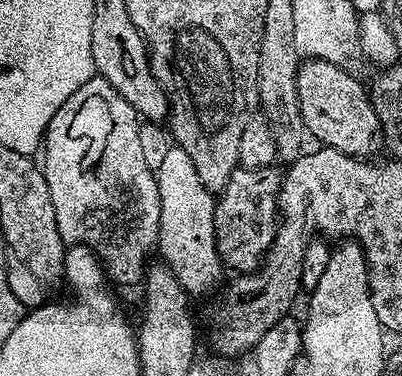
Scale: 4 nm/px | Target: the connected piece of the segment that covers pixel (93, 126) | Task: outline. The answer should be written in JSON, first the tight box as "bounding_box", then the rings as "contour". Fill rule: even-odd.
{"bounding_box":[44,75,160,286],"contour":[[[95,75],[91,81],[84,83],[84,87],[80,87],[80,91],[76,91],[74,99],[66,103],[65,108],[58,113],[58,117],[54,118],[54,124],[50,125],[50,135],[47,138],[49,148],[44,162],[44,176],[46,178],[50,202],[52,203],[52,211],[56,219],[58,234],[61,235],[67,246],[83,245],[85,249],[89,249],[97,257],[99,265],[102,266],[103,274],[107,278],[110,276],[118,285],[136,284],[137,286],[143,280],[144,274],[148,269],[146,256],[152,253],[152,250],[158,244],[158,228],[160,227],[160,191],[158,190],[158,179],[151,162],[149,165],[146,162],[145,155],[142,154],[142,137],[138,134],[138,124],[140,124],[140,118],[135,113],[134,108],[103,77]]]}

